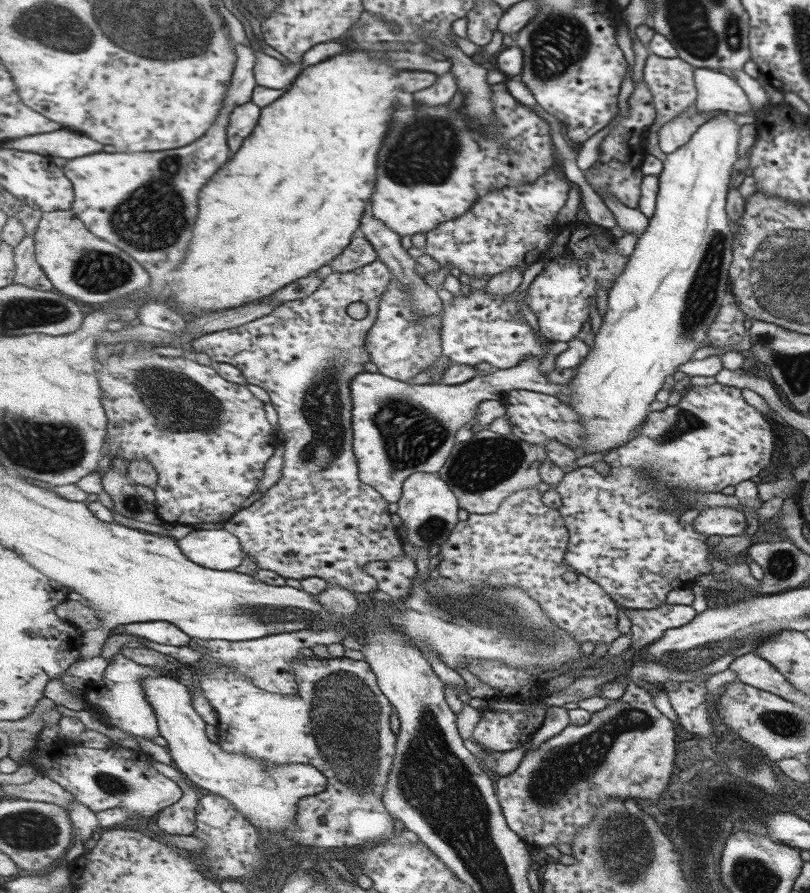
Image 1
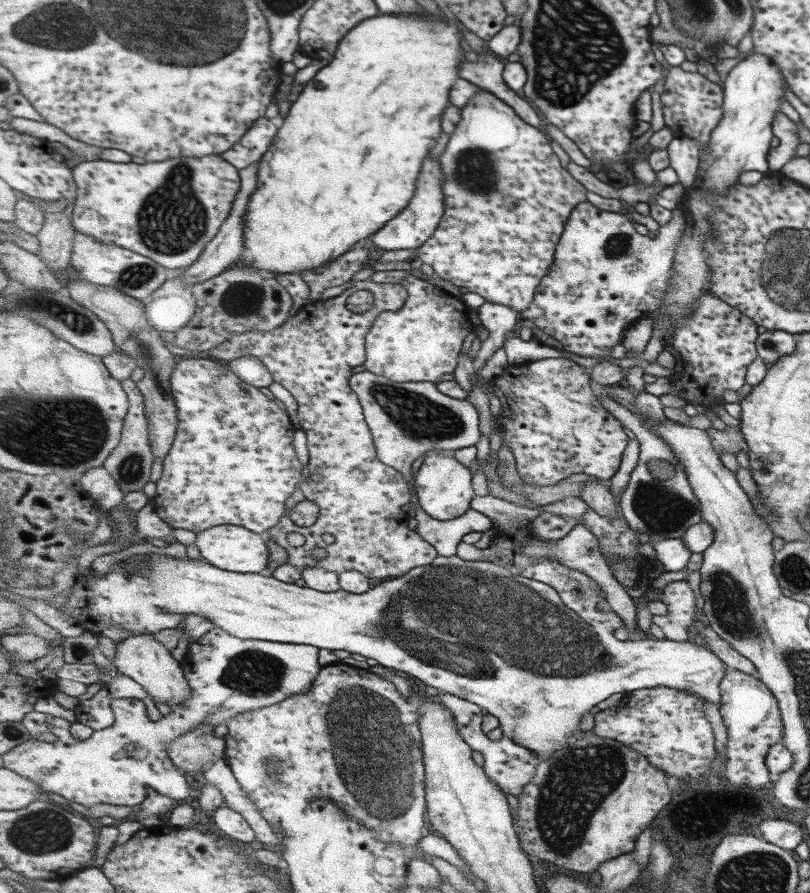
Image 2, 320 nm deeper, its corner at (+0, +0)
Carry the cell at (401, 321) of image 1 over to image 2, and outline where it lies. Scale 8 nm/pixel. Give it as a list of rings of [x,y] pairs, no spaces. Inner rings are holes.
[[[403,270],[377,272],[370,278],[379,284],[399,284],[409,291],[405,306],[397,312],[380,314],[366,338],[366,371],[401,383],[434,382],[458,367],[465,338],[475,330],[469,307],[458,296],[411,276]]]

